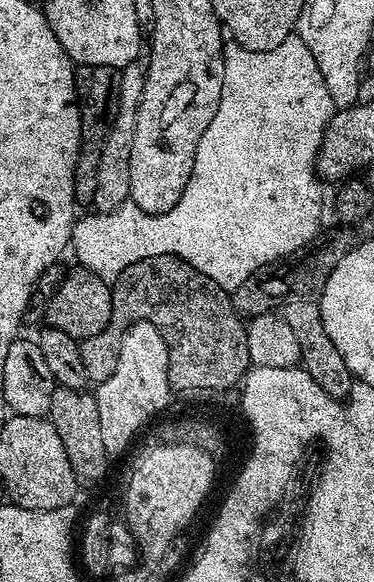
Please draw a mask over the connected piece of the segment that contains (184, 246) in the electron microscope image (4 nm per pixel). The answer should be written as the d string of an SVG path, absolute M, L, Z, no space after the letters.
M292 34L281 42L273 50L264 52L251 52L248 48L234 42L224 43L223 46L223 85L221 86L221 102L217 102L217 114L213 114L213 122L201 134L201 142L197 142L197 154L193 158L193 170L181 198L172 208L157 216L151 216L143 212L133 203L122 204L117 206L112 212L92 211L91 216L80 215L75 222L75 229L71 231L70 247L75 248L75 256L80 265L88 268L93 274L97 274L101 279L113 282L123 273L126 268L133 266L133 262L141 262L145 258L154 256L178 256L186 264L193 265L201 274L213 278L217 286L228 290L234 290L249 278L258 268L264 268L267 264L274 264L286 257L295 255L296 252L307 247L320 235L319 228L319 203L323 200L321 181L315 170L315 159L319 153L319 147L323 141L323 135L327 129L327 124L335 115L337 109L335 104L329 98L329 90L325 90L325 78L321 78L321 70L317 70L317 61L314 60L313 54L309 54L309 46L301 42L297 34Z

